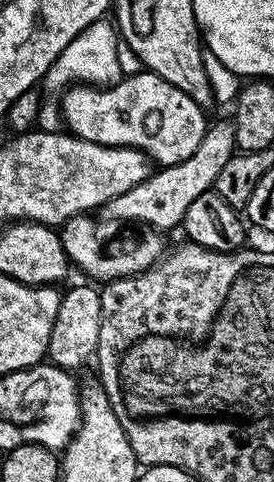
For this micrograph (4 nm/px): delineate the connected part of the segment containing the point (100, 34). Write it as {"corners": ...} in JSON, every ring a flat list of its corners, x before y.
{"corners":[[101,19,90,26,86,26,61,51,56,61,49,67,41,82,41,88,49,91,39,104,37,128,44,132,56,132,63,128,61,113,61,94,69,85,85,86,113,86,123,78,122,63,120,61,120,37,115,26,107,20]]}

